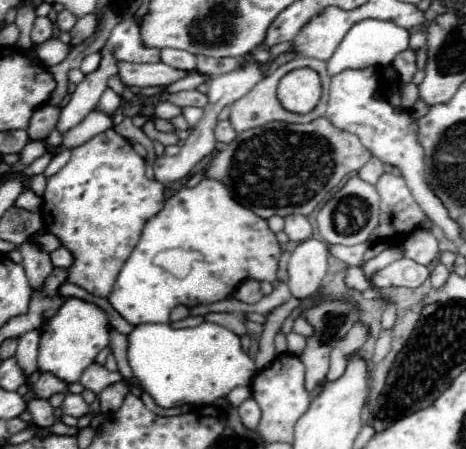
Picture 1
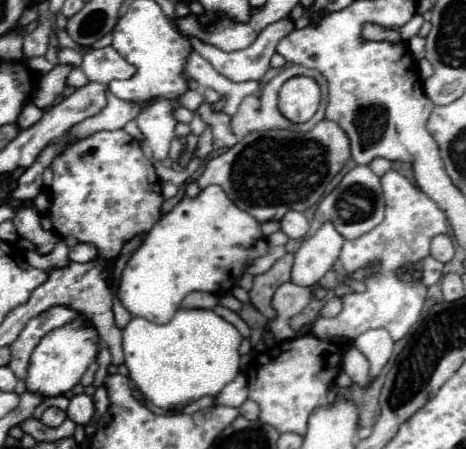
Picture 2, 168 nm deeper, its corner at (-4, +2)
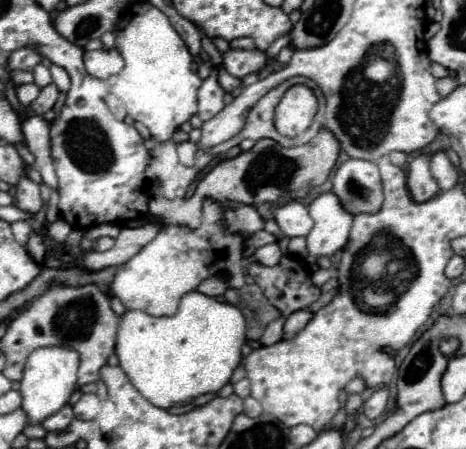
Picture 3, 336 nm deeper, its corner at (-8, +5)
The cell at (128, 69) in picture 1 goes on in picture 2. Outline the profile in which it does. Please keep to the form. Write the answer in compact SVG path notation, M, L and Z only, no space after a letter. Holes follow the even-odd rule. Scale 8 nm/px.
M112 46L90 50L82 56L80 68L92 82L110 84L112 80L126 80L136 74L136 68L128 64Z

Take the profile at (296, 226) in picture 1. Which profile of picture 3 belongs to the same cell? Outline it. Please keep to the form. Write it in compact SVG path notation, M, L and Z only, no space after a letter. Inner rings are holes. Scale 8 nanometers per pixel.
M290 201L274 211L274 221L278 223L280 231L286 237L298 237L298 235L308 235L314 221L308 213L308 209L300 201Z

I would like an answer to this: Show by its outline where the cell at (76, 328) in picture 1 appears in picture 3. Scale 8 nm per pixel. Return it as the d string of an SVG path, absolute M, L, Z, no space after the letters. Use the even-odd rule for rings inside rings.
M40 347L36 349L24 367L24 377L20 381L20 393L22 393L22 411L28 417L28 423L36 425L42 423L46 417L58 413L70 399L70 395L76 389L76 373L78 373L80 357L72 353L72 349L60 349L60 347Z

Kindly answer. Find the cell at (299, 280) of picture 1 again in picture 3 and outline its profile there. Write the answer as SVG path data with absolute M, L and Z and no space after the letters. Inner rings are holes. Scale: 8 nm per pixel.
M332 191L320 193L310 203L308 211L314 219L314 227L306 235L306 245L308 257L316 263L316 257L330 257L346 245L352 227L352 213L342 207L338 195Z

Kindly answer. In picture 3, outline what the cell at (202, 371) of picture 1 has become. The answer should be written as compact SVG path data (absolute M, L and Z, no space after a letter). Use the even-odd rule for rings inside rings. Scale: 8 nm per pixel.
M190 291L180 299L176 315L152 317L144 311L126 311L118 321L116 357L130 383L156 407L170 409L180 403L220 391L232 377L242 359L242 345L246 341L246 321L240 309L232 303L220 303L200 291Z

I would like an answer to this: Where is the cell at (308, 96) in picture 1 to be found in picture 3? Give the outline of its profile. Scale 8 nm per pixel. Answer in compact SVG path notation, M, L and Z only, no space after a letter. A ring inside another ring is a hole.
M306 85L290 87L274 113L274 127L280 135L292 137L304 133L318 111L318 101Z

